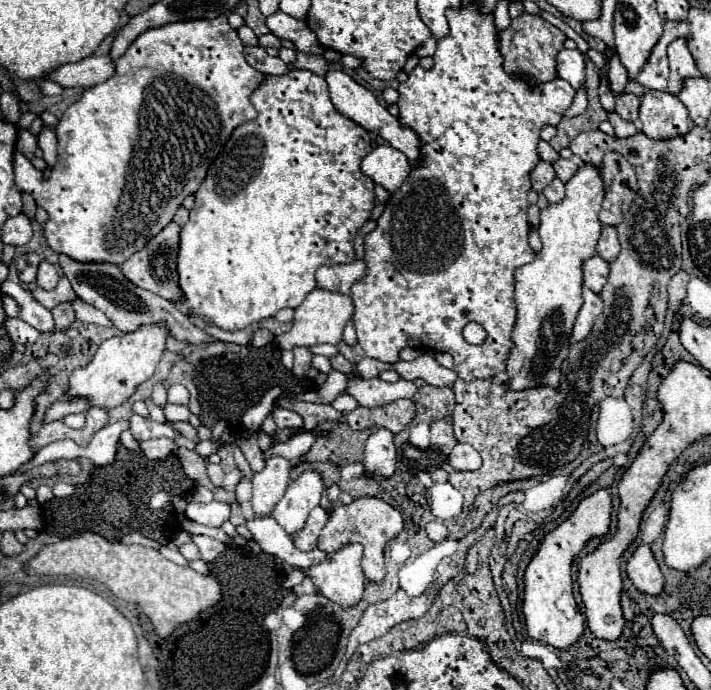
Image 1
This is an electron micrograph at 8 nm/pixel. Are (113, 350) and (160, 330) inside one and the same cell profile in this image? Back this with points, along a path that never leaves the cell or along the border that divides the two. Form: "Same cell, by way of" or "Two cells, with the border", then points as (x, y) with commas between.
Same cell, by way of (141, 350)

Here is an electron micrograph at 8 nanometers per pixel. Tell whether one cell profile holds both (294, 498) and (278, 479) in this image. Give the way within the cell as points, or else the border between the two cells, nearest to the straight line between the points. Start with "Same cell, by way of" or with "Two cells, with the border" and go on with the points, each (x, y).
Two cells, with the border (272, 515), (272, 512), (274, 511), (276, 504), (278, 504), (278, 502), (284, 497), (287, 487), (289, 486), (289, 483), (291, 483), (291, 481)

